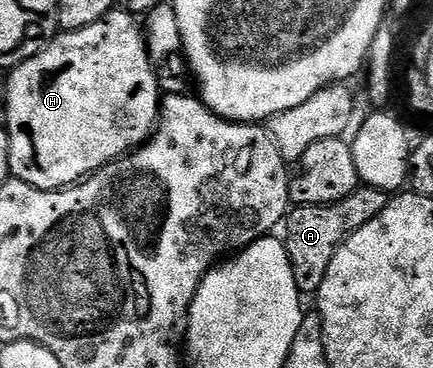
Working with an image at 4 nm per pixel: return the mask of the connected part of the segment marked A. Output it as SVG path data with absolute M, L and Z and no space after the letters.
M361 184L355 192L351 192L351 196L338 202L310 206L294 205L290 209L283 223L283 241L287 248L287 256L291 260L291 273L294 274L295 284L301 289L302 295L316 295L338 248L356 230L363 228L363 224L375 220L375 216L379 216L379 212L387 208L389 200L390 195L386 191Z

